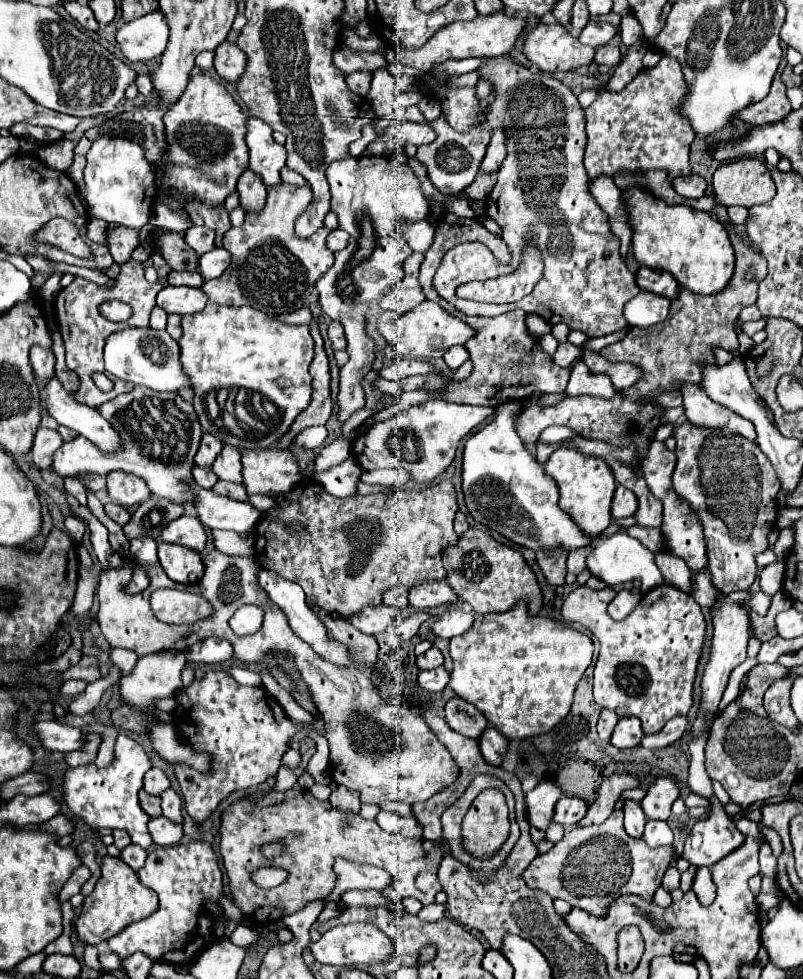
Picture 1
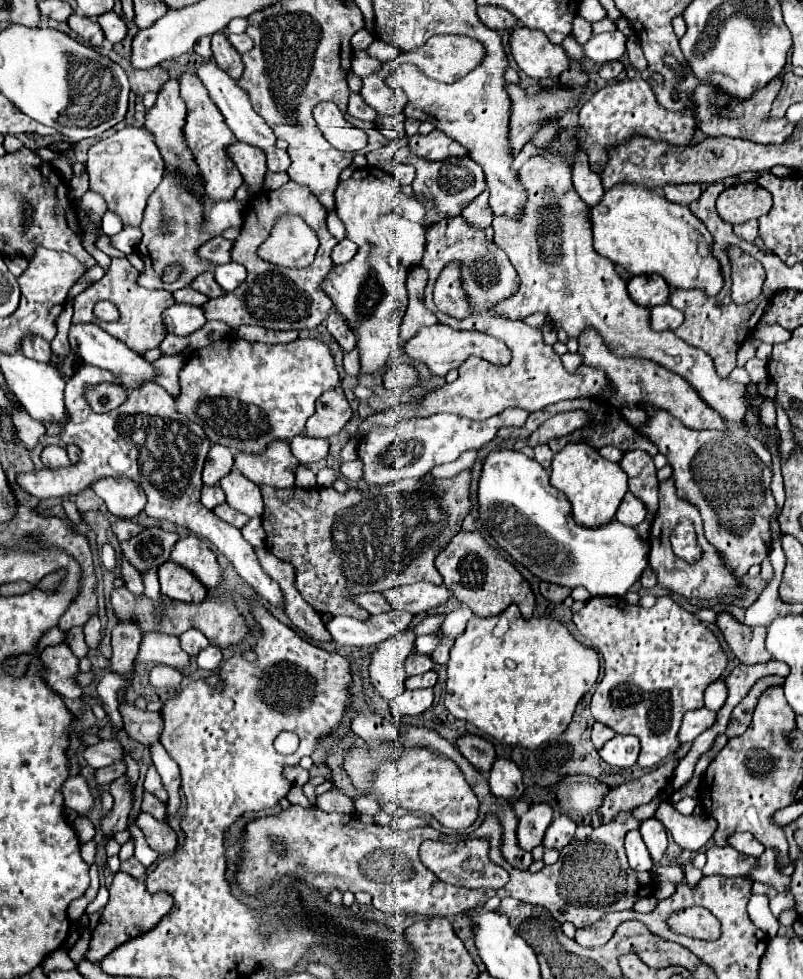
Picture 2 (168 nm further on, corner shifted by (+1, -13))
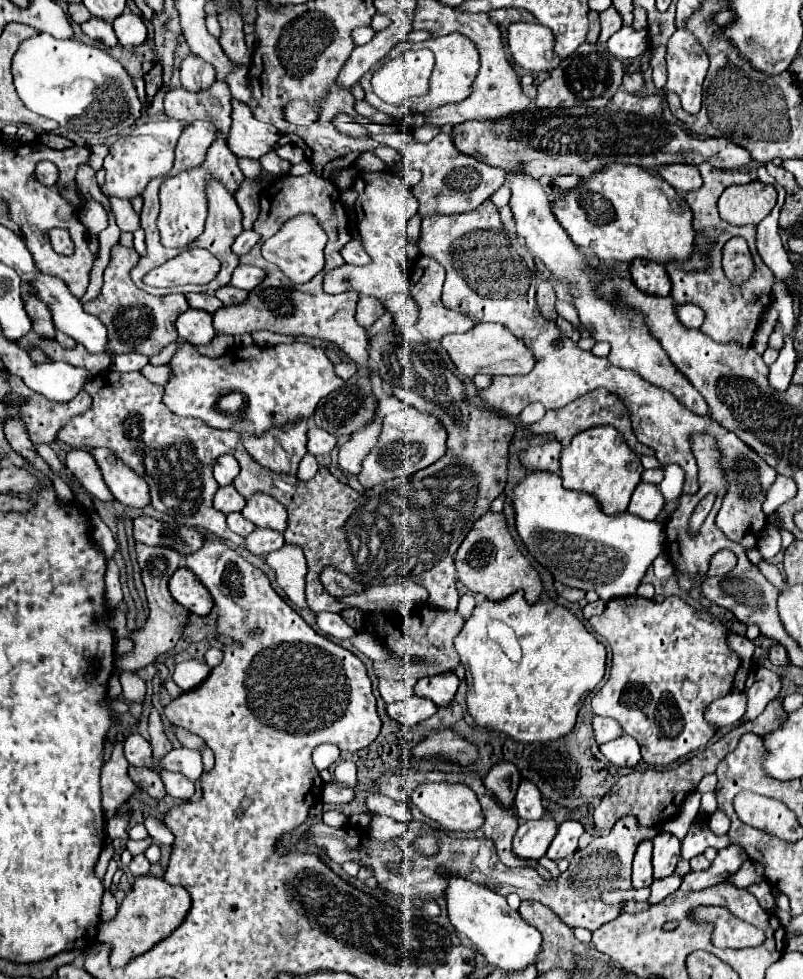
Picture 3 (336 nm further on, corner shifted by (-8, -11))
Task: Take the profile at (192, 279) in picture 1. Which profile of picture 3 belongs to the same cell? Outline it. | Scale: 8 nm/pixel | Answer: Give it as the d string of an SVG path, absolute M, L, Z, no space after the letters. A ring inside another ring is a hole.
M187 294L187 302L191 308L205 310L209 314L213 314L215 310L219 310L223 306L223 302L219 302L219 298L211 296L211 294Z

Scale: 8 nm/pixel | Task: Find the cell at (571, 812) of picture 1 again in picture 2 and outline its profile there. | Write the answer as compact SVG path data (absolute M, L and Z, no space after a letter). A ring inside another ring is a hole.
M556 816L546 830L542 846L548 850L550 848L560 850L574 838L574 830L576 830L576 824L568 816Z

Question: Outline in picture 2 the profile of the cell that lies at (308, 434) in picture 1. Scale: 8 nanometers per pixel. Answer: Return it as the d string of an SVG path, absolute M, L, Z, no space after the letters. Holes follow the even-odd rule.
M306 434L296 436L292 442L292 454L298 458L300 464L320 462L328 454L328 440L326 438L310 438Z

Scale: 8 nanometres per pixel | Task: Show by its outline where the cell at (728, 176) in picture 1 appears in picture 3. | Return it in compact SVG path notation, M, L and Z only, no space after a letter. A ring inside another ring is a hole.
M755 180L745 186L729 186L719 198L719 214L733 226L759 224L775 208L775 204L775 186Z

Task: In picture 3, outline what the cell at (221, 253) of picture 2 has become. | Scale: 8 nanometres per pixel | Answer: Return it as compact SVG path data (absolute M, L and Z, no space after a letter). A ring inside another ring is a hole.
M243 230L243 232L235 238L231 250L233 250L233 254L243 256L243 254L247 254L247 252L257 244L257 240L259 240L259 234L255 234L253 230Z

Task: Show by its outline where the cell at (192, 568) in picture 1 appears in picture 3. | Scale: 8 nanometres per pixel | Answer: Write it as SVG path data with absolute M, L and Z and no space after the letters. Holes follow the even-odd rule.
M187 568L175 570L175 574L169 580L169 592L183 608L187 608L193 614L205 616L213 608L213 598L209 590Z

